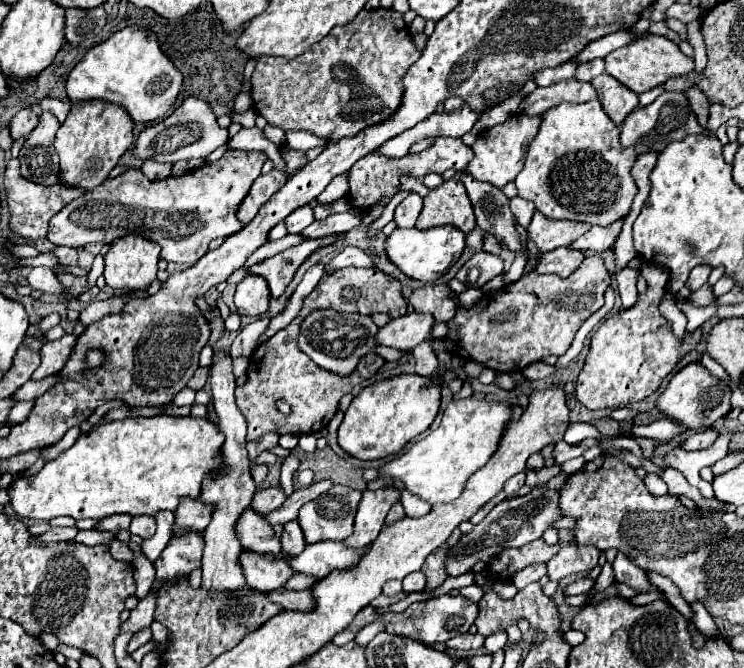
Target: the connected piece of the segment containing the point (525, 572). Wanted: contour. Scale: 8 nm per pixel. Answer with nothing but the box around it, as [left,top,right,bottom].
[513,562,547,590]

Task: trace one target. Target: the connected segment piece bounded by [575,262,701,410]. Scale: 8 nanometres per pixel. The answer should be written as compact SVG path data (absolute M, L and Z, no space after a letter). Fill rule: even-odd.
M645 262L641 276L647 280L647 292L639 294L639 300L631 308L605 318L591 338L591 350L575 386L579 402L589 410L621 408L651 396L681 358L701 342L701 328L687 332L683 340L675 338L671 322L659 312L659 304L667 292L669 270ZM659 294L661 298L655 300Z

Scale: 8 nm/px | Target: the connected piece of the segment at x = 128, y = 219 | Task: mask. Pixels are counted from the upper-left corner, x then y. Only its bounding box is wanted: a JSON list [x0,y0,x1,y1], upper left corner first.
[47,150,265,264]

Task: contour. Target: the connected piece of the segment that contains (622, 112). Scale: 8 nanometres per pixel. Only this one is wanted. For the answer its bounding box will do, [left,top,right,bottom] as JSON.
[591,74,639,126]

